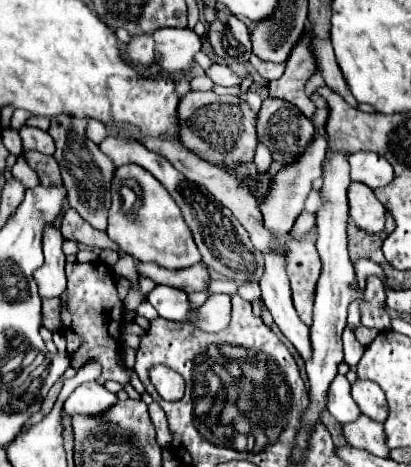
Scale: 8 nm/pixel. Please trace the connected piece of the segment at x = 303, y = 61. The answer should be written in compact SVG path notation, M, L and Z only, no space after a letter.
M307 32L305 38L293 48L285 72L279 80L269 82L269 96L295 104L309 120L313 120L315 104L303 92L305 80L315 74L315 66L311 64L311 52L307 52Z

